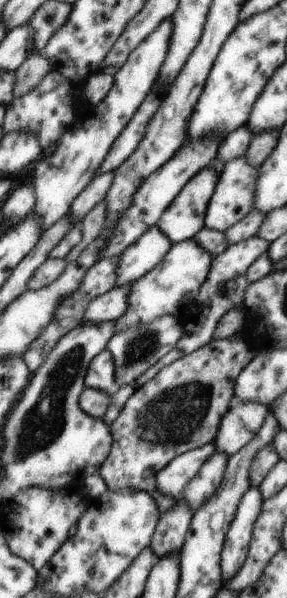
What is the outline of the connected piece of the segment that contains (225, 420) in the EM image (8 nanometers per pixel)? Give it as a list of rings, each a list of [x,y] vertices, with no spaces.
[[[233,400],[230,410],[221,419],[215,444],[228,458],[239,452],[261,428],[269,408],[259,403]]]

